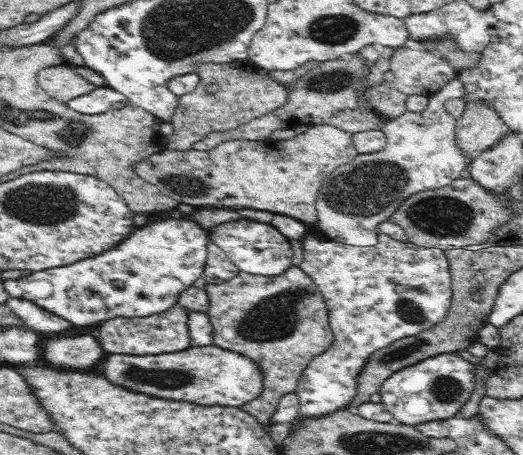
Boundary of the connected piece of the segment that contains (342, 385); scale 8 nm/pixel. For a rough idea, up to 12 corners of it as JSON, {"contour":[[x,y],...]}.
{"contour":[[305,236],[333,343],[297,416],[349,409],[370,355],[442,323],[445,252]]}

